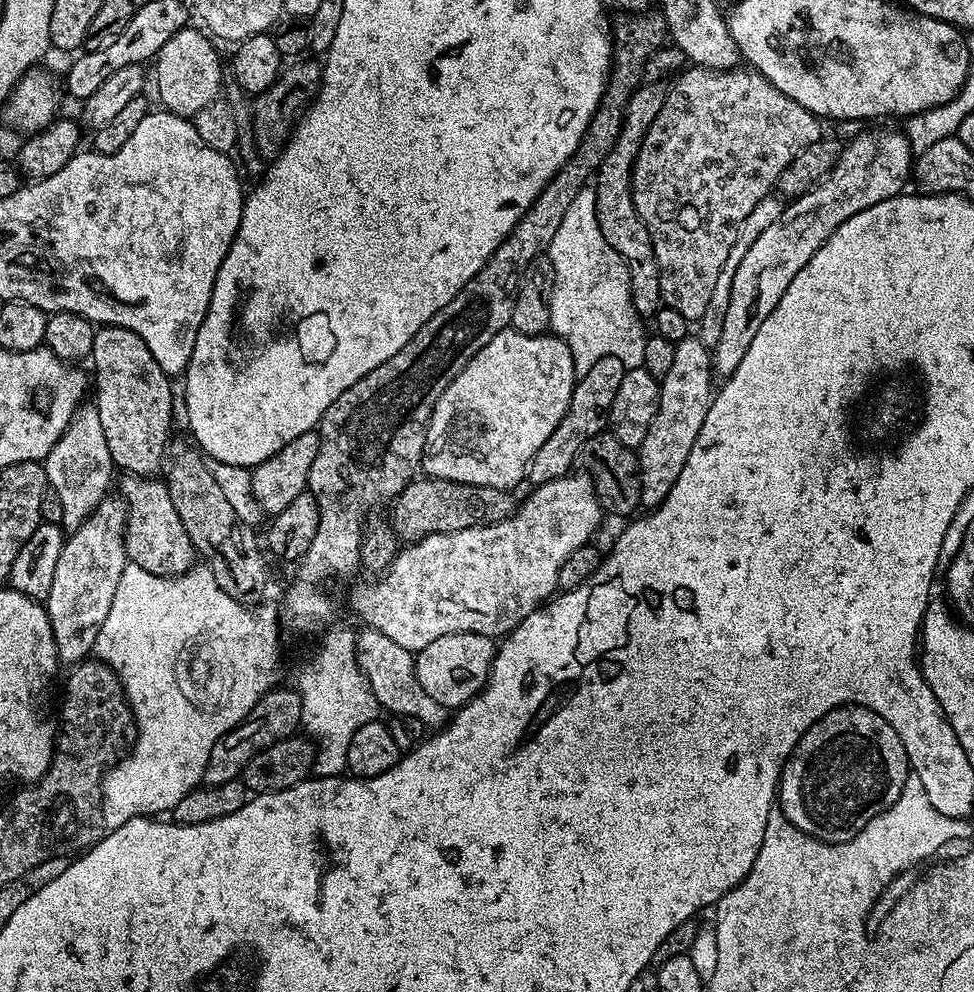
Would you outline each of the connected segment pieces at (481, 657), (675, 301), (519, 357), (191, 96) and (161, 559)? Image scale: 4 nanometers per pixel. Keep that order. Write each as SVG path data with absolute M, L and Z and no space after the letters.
M473 632L434 638L430 646L415 653L416 677L422 684L422 690L426 690L426 694L430 694L430 698L437 700L444 708L461 708L484 690L484 685L488 682L488 672L492 669L492 660L496 657L496 649L493 637Z
M692 66L681 71L675 77L676 85L672 89L670 87L667 89L662 110L658 110L658 118L654 118L650 130L646 130L646 138L638 150L638 158L632 167L632 201L636 207L636 213L642 218L652 239L654 258L658 262L660 271L661 301L667 307L678 310L678 314L682 314L682 318L686 318L689 322L698 322L702 318L702 314L706 314L706 305L710 303L710 294L718 282L718 274L722 274L722 266L730 254L730 246L734 246L734 238L738 238L738 230L742 226L742 222L746 222L746 214L750 214L750 210L754 210L754 206L758 206L758 202L762 202L762 198L766 198L776 188L777 178L782 174L782 170L786 170L786 166L790 166L790 162L794 162L796 155L802 150L806 150L806 146L810 146L822 138L821 117L806 110L806 106L794 102L794 98L782 94L782 90L775 88L759 72L755 70L743 72L742 69L743 67L740 66L731 70Z
M511 326L494 334L494 338L466 362L454 382L446 386L442 398L438 398L424 443L423 475L434 480L515 489L515 484L525 479L529 462L538 454L538 446L542 446L542 442L554 434L558 422L562 422L577 379L570 346L559 336L531 336Z
M189 26L178 30L178 34L174 34L174 38L166 42L166 46L162 46L154 61L156 92L164 103L161 105L175 116L185 118L194 118L198 110L210 106L210 102L218 99L222 92L220 56L215 48L217 45L199 27L195 27Z
M131 474L123 479L118 492L128 507L124 549L129 561L159 576L181 576L189 572L197 563L198 553L190 542L190 534L186 534L186 526L182 526L182 518L178 518L178 510L174 510L174 502L170 502L167 483L158 478Z

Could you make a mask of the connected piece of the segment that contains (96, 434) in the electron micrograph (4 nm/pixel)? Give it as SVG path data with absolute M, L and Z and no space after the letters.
M84 406L77 411L76 417L64 431L54 450L50 450L50 454L42 463L48 485L55 490L61 501L61 527L71 534L107 496L112 474L116 472L110 458L110 450L106 447L106 434L102 434L102 422L98 422L96 407Z

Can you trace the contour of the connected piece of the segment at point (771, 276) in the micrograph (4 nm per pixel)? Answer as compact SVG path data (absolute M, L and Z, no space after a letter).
M868 130L847 141L832 171L804 195L795 197L785 207L778 222L762 230L754 246L746 250L742 262L738 262L738 270L734 270L734 282L730 286L730 306L726 306L726 318L722 322L722 336L711 349L712 371L717 377L727 378L738 370L738 362L742 362L746 350L750 350L754 334L758 334L762 322L770 318L774 306L782 302L782 294L786 294L790 282L798 278L798 270L814 258L816 251L828 241L830 234L838 230L838 226L842 226L842 222L905 191L904 183L907 180L909 183L914 163L911 142L900 130L872 132Z

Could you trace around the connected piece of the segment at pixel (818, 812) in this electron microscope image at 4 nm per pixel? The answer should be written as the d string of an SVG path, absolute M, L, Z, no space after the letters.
M845 704L814 722L814 726L806 730L792 751L780 773L778 808L791 824L815 840L827 844L844 844L857 836L866 822L870 822L870 818L878 818L878 814L894 806L898 794L902 794L902 786L909 778L906 750L902 746L902 738L894 734L894 726L861 704Z

